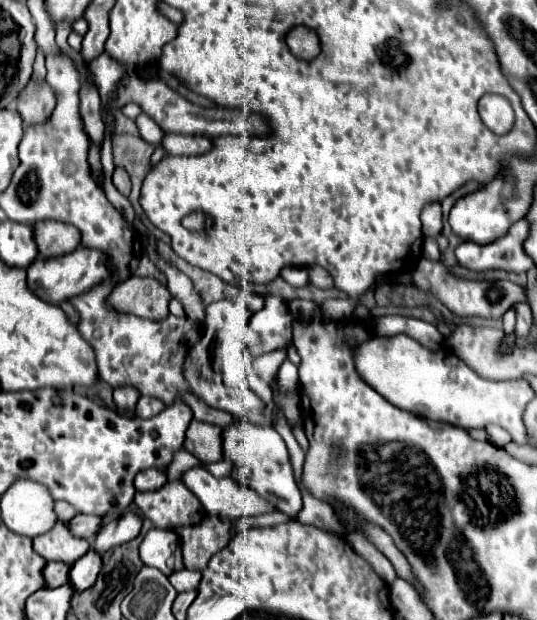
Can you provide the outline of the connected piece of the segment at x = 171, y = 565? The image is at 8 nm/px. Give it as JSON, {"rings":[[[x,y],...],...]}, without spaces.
{"rings":[[[153,527],[141,543],[141,561],[149,567],[159,569],[167,577],[183,569],[183,555],[179,535],[171,529]]]}

